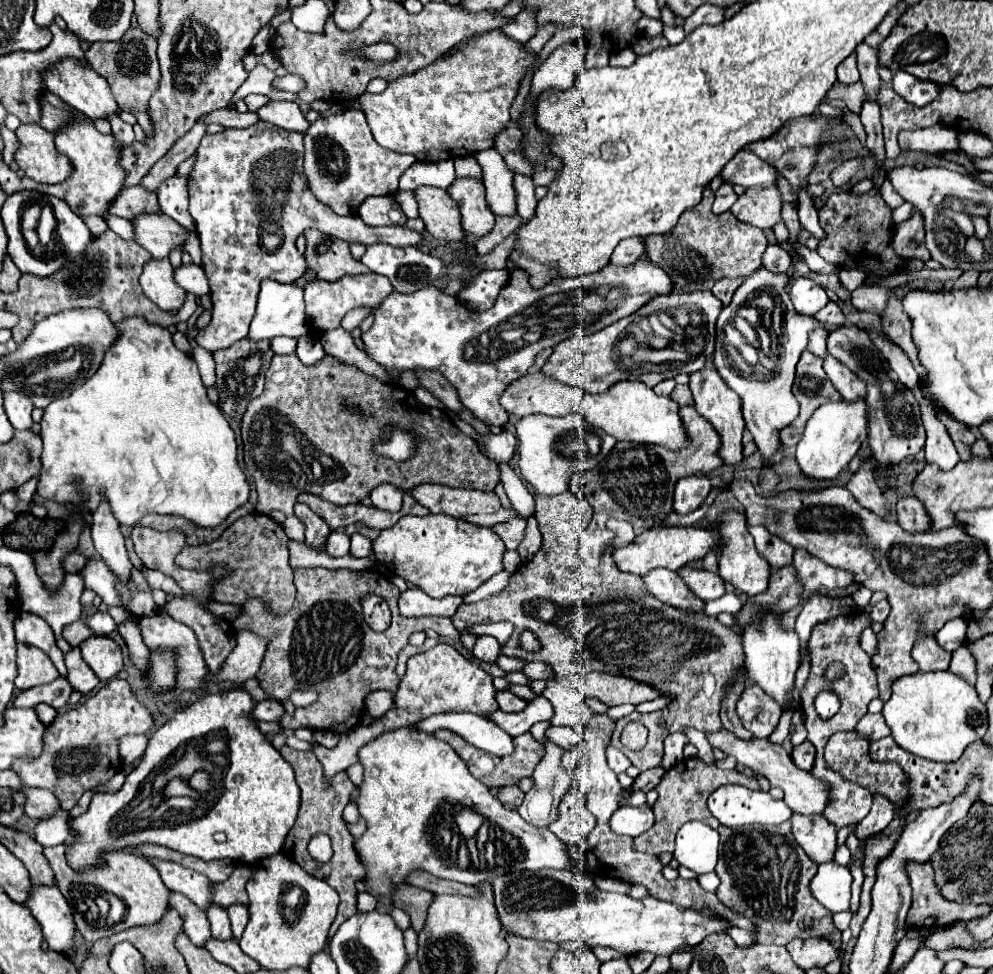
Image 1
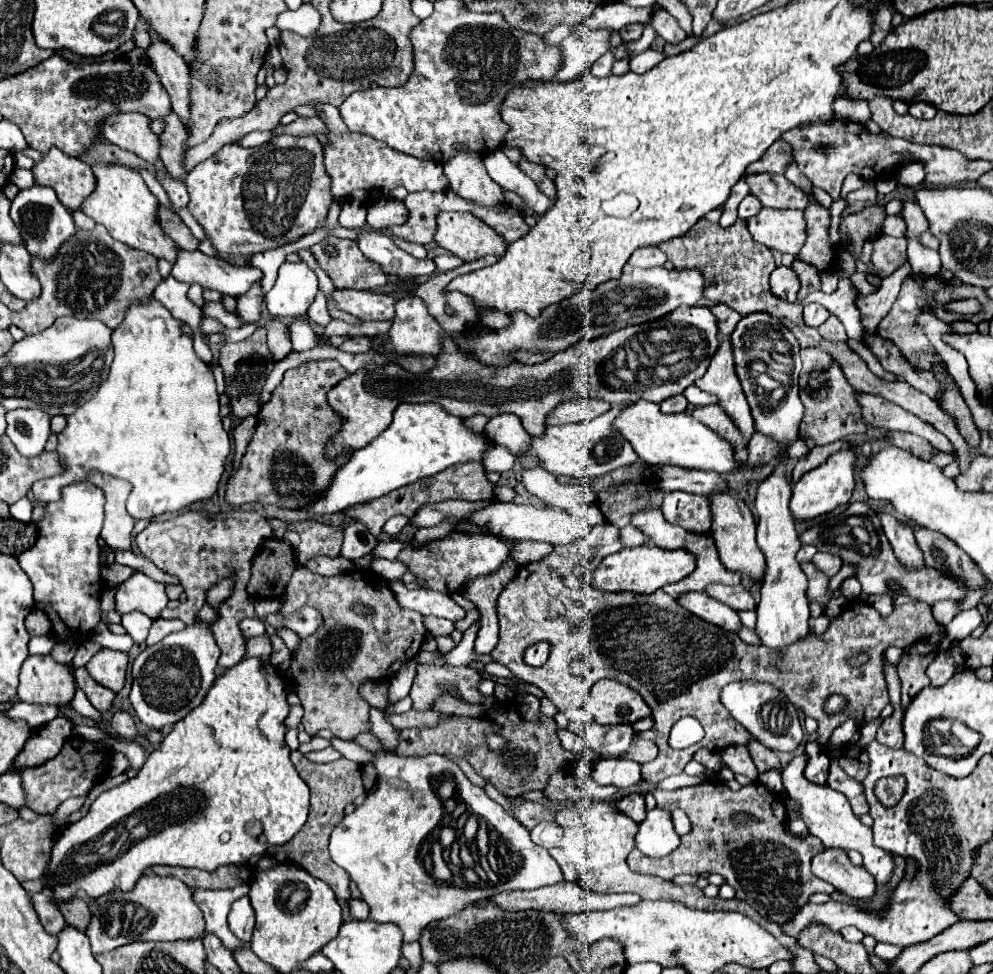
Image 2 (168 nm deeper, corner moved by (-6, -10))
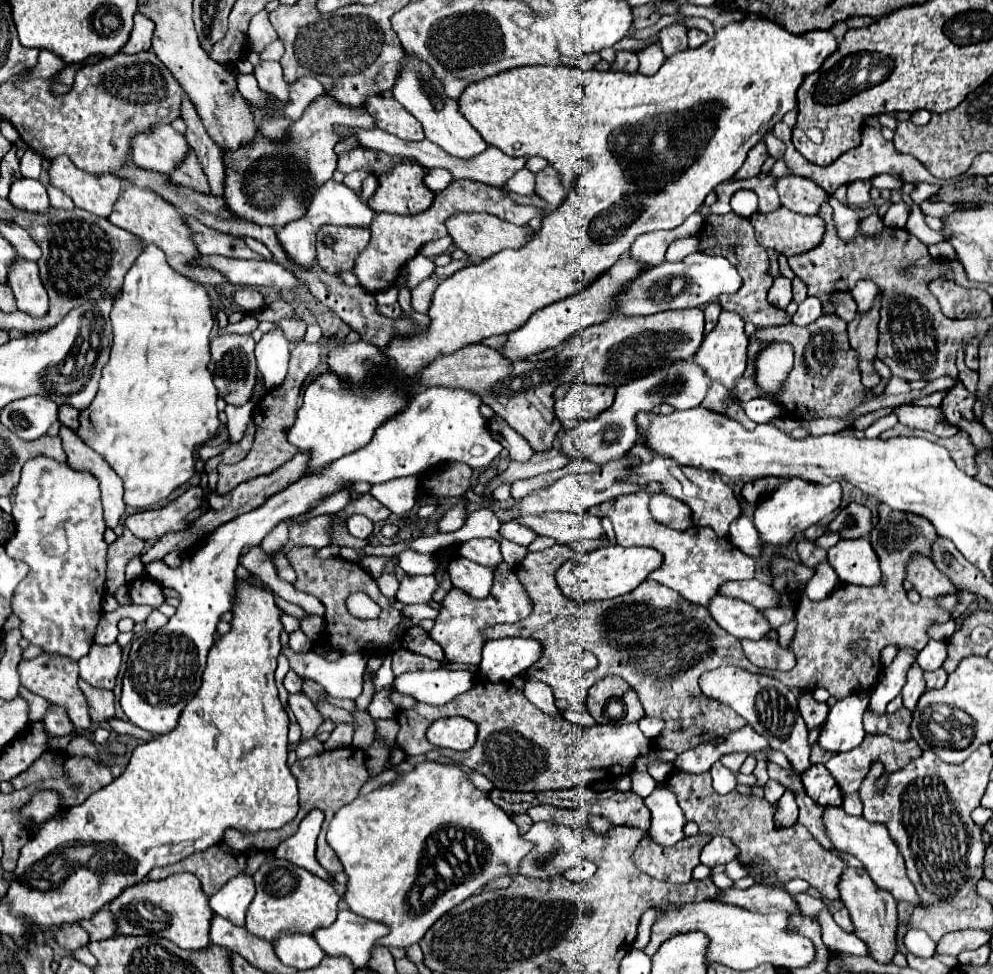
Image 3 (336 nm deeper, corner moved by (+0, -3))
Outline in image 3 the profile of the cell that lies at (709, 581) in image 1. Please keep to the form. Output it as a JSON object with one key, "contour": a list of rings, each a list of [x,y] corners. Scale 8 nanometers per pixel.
{"contour":[[[758,579],[728,581],[720,587],[720,595],[742,599],[742,601],[754,605],[756,609],[776,607],[776,597],[780,597],[780,593],[776,593],[776,589],[772,589],[772,585],[762,583]]]}

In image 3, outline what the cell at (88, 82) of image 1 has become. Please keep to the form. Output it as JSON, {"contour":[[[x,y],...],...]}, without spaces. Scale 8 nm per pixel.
{"contour":[[[156,125],[148,135],[140,135],[132,141],[134,165],[166,175],[180,165],[186,153],[188,143],[184,145],[184,135],[174,131],[170,125]]]}

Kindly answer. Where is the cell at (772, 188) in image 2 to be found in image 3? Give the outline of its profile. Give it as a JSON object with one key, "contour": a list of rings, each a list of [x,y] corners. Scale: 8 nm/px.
{"contour":[[[792,175],[776,179],[776,189],[780,193],[782,205],[800,215],[816,215],[820,211],[820,205],[826,203],[830,197],[814,181]]]}

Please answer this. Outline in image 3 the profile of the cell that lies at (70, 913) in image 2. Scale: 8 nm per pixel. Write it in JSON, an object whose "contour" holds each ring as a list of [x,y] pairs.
{"contour":[[[108,909],[98,911],[88,921],[80,921],[80,925],[90,933],[90,941],[104,941],[116,935],[116,919],[112,917],[112,913],[108,913]]]}

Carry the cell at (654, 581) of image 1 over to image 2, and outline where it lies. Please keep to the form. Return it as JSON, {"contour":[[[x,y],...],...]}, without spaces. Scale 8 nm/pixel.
{"contour":[[[688,592],[688,594],[678,596],[676,600],[678,600],[678,604],[682,604],[682,608],[686,608],[688,612],[694,612],[694,616],[698,616],[714,626],[720,626],[720,628],[726,628],[732,632],[736,632],[740,628],[740,618],[738,618],[736,610],[732,610],[730,606],[726,606],[718,600],[712,600],[704,592]]]}

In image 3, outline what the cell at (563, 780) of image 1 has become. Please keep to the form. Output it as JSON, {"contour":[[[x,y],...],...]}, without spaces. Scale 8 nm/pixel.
{"contour":[[[534,823],[530,827],[530,831],[524,835],[526,841],[532,841],[534,849],[528,853],[528,857],[524,857],[524,861],[520,861],[520,873],[528,879],[536,879],[536,881],[546,881],[552,877],[562,875],[564,871],[580,865],[580,861],[584,859],[584,851],[582,851],[582,839],[580,833],[574,831],[572,827],[566,827],[566,833],[558,831],[560,827],[552,825],[552,823]]]}

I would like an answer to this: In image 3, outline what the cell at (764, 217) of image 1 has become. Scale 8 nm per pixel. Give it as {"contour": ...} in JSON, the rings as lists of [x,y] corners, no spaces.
{"contour":[[[784,207],[772,213],[754,213],[750,223],[764,249],[772,249],[786,257],[814,249],[824,237],[824,221],[820,217],[792,213]]]}

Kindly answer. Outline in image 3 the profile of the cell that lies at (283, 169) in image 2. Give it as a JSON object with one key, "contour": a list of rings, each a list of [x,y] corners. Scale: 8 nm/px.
{"contour":[[[324,93],[324,97],[318,97],[308,109],[302,113],[302,117],[292,125],[288,133],[288,143],[272,143],[264,139],[262,135],[254,137],[250,147],[242,147],[234,153],[224,155],[226,163],[226,189],[224,199],[228,203],[228,209],[236,213],[240,219],[258,223],[258,225],[286,225],[290,221],[296,221],[296,217],[304,215],[306,205],[300,203],[300,197],[294,195],[294,177],[296,177],[296,165],[304,165],[312,175],[312,181],[316,185],[328,181],[336,169],[336,153],[334,145],[342,139],[342,133],[334,131],[334,125],[350,127],[350,129],[376,129],[376,123],[364,109],[350,107],[344,103],[338,103],[330,93]]]}

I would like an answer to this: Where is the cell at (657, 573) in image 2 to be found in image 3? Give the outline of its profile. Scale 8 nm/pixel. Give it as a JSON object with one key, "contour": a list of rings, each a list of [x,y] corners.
{"contour":[[[606,545],[602,549],[590,551],[578,559],[566,561],[556,571],[556,583],[564,597],[578,599],[578,601],[602,601],[602,599],[614,599],[618,595],[624,595],[632,589],[636,589],[648,573],[658,569],[662,563],[662,555],[656,549],[648,547],[620,547],[620,545]]]}

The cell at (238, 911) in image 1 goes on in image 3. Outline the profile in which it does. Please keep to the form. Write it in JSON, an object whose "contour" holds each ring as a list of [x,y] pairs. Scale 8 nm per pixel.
{"contour":[[[242,871],[232,881],[228,881],[216,895],[210,897],[210,907],[224,919],[242,927],[252,899],[254,899],[254,879]]]}

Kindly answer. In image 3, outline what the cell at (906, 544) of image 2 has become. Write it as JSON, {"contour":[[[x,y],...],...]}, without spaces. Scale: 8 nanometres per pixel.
{"contour":[[[912,557],[908,563],[906,579],[916,587],[922,597],[940,597],[940,595],[956,595],[958,587],[940,573],[928,557]]]}

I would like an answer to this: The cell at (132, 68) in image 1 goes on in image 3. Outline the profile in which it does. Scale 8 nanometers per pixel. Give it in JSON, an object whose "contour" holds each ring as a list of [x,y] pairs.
{"contour":[[[192,149],[188,151],[188,157],[184,159],[184,163],[172,173],[170,181],[176,183],[176,185],[198,189],[200,193],[210,193],[208,179],[204,175],[204,171],[200,169],[200,163],[198,163],[198,159],[196,159],[196,155],[194,155]]]}

